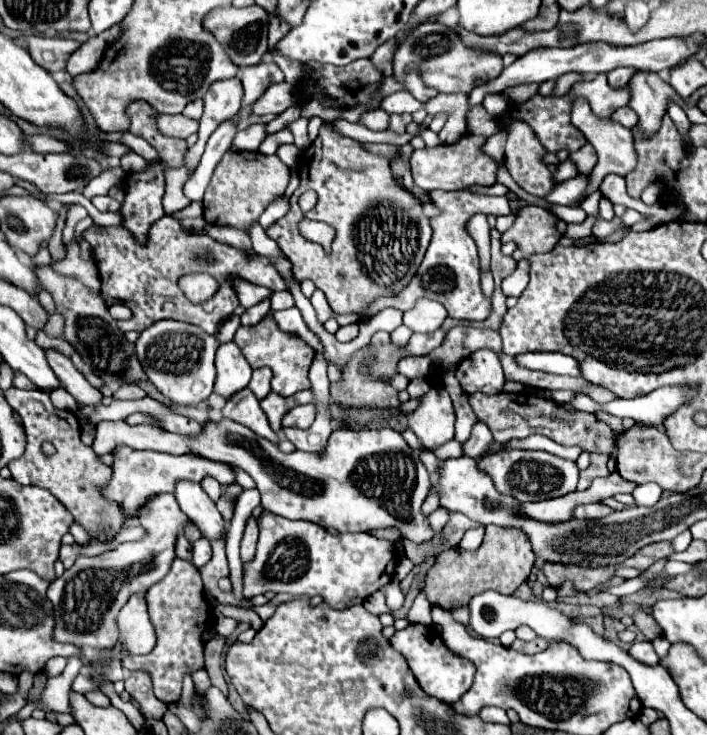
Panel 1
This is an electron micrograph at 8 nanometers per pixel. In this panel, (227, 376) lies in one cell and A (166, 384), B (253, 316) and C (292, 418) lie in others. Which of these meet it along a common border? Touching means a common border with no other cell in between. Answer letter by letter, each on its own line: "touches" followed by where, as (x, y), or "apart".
A: touches (214, 367)
B: apart
C: apart

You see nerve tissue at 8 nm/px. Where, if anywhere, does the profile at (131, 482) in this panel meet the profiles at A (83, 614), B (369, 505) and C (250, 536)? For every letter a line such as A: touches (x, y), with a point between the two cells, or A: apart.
A: touches (151, 497)
B: touches (172, 454)
C: apart

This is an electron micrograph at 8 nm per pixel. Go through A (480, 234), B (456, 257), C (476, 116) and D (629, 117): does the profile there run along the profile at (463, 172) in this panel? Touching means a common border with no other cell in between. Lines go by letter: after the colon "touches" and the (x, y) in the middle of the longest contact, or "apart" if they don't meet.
A: apart
B: touches (445, 190)
C: touches (477, 136)
D: apart

